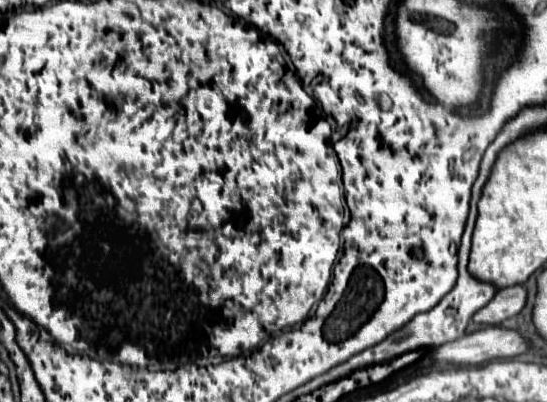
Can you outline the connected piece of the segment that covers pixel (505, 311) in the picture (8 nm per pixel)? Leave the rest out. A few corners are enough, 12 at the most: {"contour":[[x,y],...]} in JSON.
{"contour":[[525,285],[503,287],[473,315],[499,325],[527,305]]}

